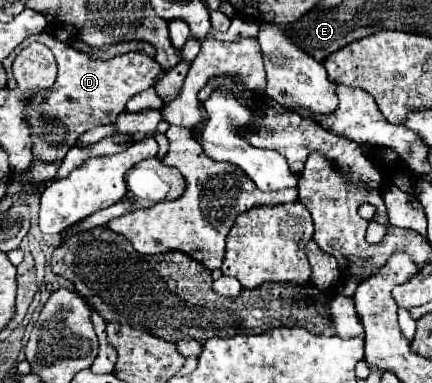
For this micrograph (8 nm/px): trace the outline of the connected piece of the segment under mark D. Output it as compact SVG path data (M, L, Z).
M37 33L27 37L19 49L33 41L45 43L53 51L59 65L59 75L53 87L37 91L25 99L25 121L31 129L33 159L37 161L61 161L85 131L97 125L115 123L117 115L125 111L125 103L133 95L153 87L163 75L161 65L143 53L125 53L109 61L95 61L87 53L75 51L73 47L57 41L51 33Z

